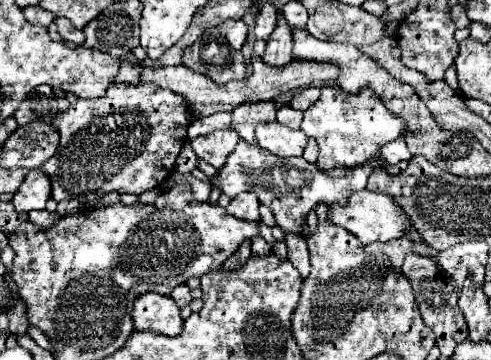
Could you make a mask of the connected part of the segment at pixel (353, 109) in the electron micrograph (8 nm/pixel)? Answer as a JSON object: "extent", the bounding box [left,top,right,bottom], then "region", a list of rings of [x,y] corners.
{"extent":[302,86,408,170],"region":[[[322,86],[320,98],[304,112],[302,132],[316,138],[320,146],[316,164],[322,170],[334,170],[368,162],[386,142],[408,132],[408,126],[392,116],[376,96],[370,96],[370,88],[360,90],[356,96],[344,96],[344,90],[338,86]]]}

